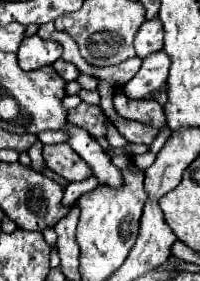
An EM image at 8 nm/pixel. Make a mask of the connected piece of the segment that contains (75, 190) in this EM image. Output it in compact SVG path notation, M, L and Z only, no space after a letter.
M90 176L89 178L79 181L72 182L67 185L64 191L64 196L61 202L62 206L69 207L72 205L81 195L89 192L99 185L98 180Z

